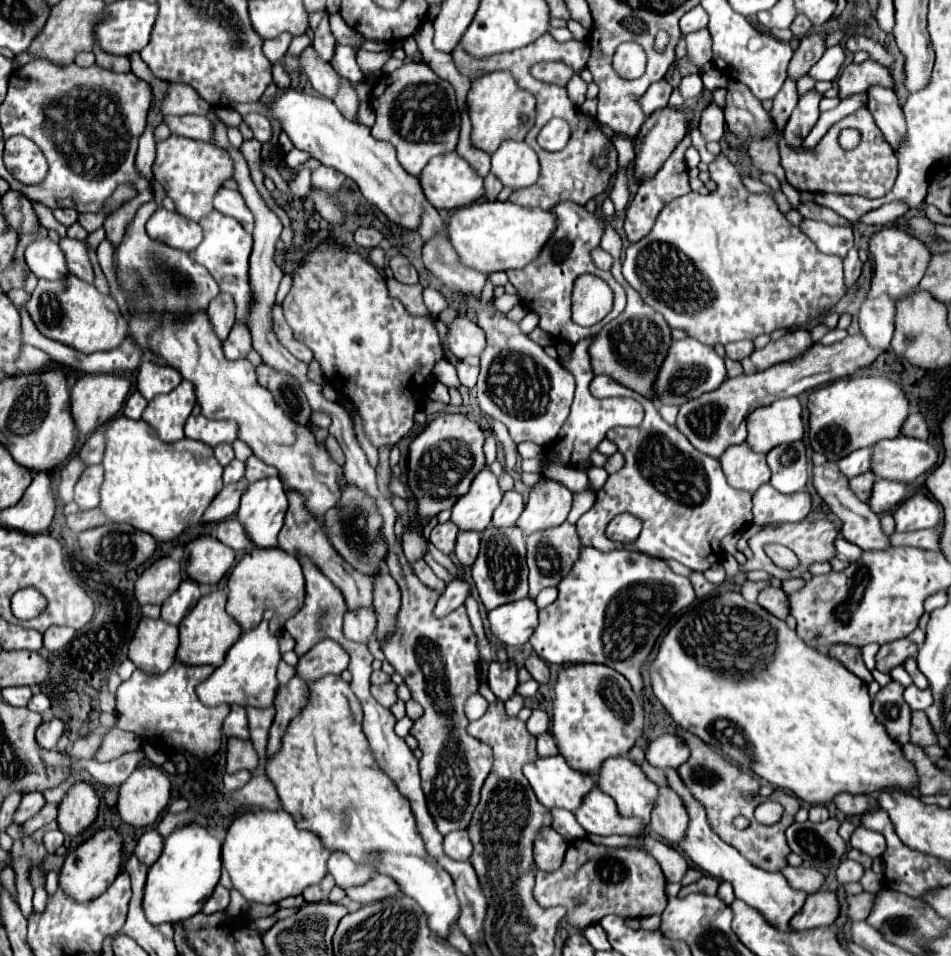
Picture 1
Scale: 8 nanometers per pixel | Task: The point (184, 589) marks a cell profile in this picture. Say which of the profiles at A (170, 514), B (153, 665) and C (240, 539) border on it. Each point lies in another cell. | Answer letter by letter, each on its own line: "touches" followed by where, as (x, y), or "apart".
A: apart
B: touches (168, 622)
C: apart

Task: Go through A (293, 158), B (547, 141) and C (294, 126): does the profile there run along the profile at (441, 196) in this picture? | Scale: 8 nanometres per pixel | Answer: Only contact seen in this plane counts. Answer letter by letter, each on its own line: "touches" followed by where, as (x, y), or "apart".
A: apart
B: apart
C: touches (421, 188)

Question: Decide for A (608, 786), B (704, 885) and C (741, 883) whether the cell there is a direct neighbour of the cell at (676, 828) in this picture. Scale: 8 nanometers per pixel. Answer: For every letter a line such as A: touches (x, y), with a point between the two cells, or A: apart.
A: touches (654, 806)
B: apart
C: touches (686, 810)

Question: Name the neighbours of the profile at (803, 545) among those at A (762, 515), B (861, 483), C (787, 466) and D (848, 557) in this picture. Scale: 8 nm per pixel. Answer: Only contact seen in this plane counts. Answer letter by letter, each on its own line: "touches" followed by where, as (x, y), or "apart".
A: touches (785, 521)
B: apart
C: apart
D: touches (834, 548)

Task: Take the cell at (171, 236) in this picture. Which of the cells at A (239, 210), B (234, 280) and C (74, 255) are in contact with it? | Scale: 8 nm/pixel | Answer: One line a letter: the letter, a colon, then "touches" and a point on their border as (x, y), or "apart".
A: apart
B: touches (202, 235)
C: apart

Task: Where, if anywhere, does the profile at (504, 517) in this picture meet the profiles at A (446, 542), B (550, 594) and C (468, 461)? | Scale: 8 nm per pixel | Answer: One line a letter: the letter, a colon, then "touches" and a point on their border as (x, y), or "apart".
A: apart
B: apart
C: apart

